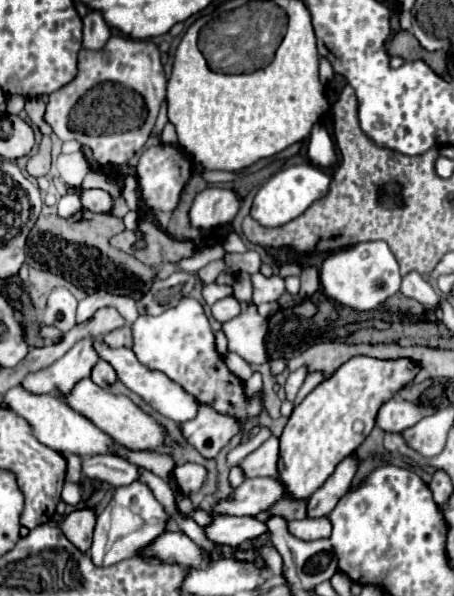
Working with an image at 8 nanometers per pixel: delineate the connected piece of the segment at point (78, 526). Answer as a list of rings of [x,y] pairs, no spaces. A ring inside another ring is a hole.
[[[81,509],[69,513],[63,523],[61,531],[65,537],[81,551],[87,553],[91,547],[91,537],[93,537],[93,527],[95,527],[95,513],[91,509]]]

